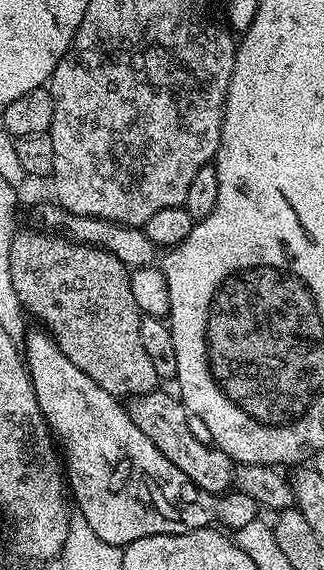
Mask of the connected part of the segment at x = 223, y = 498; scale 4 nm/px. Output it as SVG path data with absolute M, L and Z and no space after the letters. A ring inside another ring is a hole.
M28 332L26 337L27 373L31 376L41 415L47 420L47 427L61 450L61 461L69 478L74 504L89 521L97 537L122 547L149 535L188 533L216 523L220 526L229 525L228 528L234 531L257 519L257 506L253 499L249 499L249 495L238 491L216 495L197 487L193 479L185 475L185 471L177 471L177 467L173 467L173 463L169 463L169 459L165 459L157 447L153 447L153 439L149 439L149 435L141 435L141 427L133 423L128 406L120 398L105 391L105 387L97 387L97 383L93 383L93 379L89 379L81 367L73 367L50 333L38 332Z

